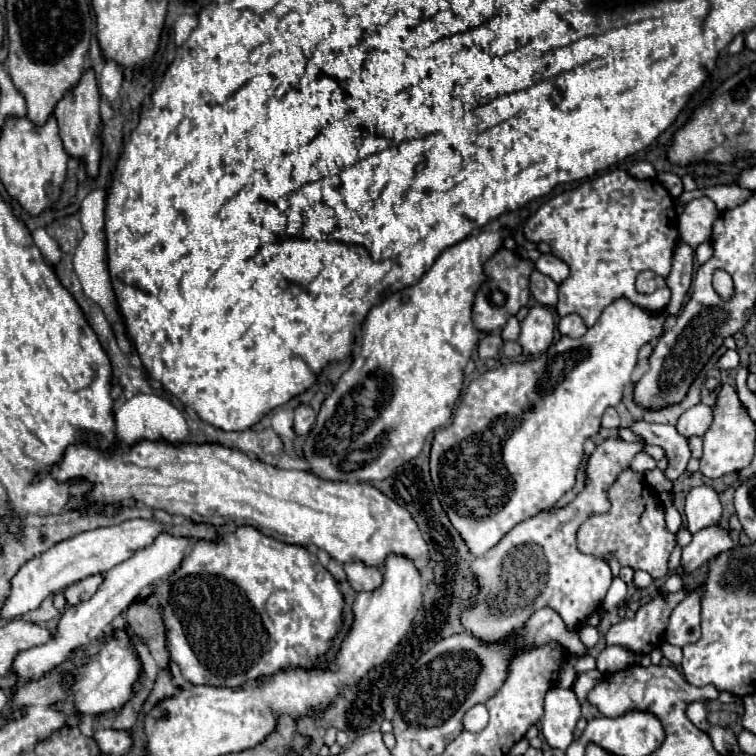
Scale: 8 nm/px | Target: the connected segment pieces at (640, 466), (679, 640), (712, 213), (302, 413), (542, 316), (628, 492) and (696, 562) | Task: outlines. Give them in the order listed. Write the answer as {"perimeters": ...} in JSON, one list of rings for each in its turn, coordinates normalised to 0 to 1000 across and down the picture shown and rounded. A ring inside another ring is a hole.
{"perimeters":[[[[845,598],[840,606],[837,606],[837,614],[832,616],[837,624],[843,624],[843,627],[848,627],[851,632],[856,632],[856,624],[861,624],[861,622],[866,622],[866,608],[856,601],[856,598]]],[[[917,780],[906,794],[901,794],[888,810],[880,847],[893,854],[909,854],[927,844],[927,780]]],[[[935,259],[919,262],[906,270],[903,283],[898,286],[898,312],[914,328],[922,328],[927,320],[935,320],[940,312],[943,291],[951,286],[943,265]]],[[[396,537],[393,542],[390,542],[390,571],[396,574],[396,577],[401,577],[401,574],[406,574],[409,569],[411,569],[411,563],[414,563],[414,558],[417,558],[417,545],[409,540],[409,537]]],[[[700,407],[700,418],[689,426],[687,455],[694,468],[716,468],[721,466],[734,442],[734,421],[726,407]]],[[[827,622],[806,648],[808,675],[795,683],[782,683],[763,704],[766,728],[774,733],[787,733],[806,741],[808,733],[816,735],[821,749],[835,749],[840,754],[856,754],[864,765],[877,765],[885,759],[885,735],[893,725],[893,706],[880,701],[877,675],[866,667],[866,648]]],[[[954,693],[935,696],[935,698],[919,704],[914,720],[909,720],[903,725],[901,749],[906,757],[914,757],[964,725],[970,725],[964,704]]]]}

